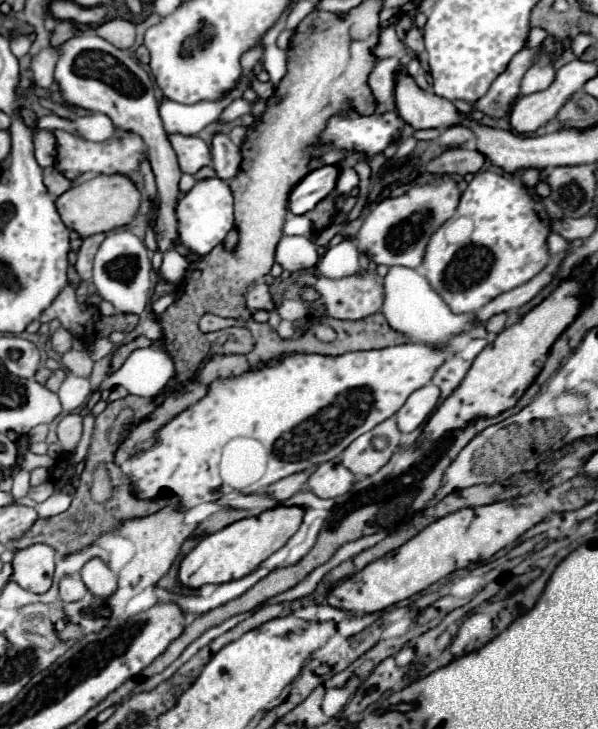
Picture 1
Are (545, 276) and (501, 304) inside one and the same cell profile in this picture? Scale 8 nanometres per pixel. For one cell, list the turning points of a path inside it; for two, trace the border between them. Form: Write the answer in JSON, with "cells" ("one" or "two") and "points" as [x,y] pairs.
{"cells":"one","points":[[523,290]]}

